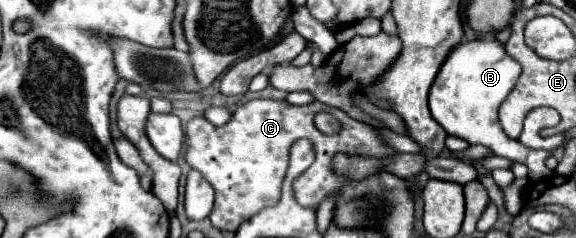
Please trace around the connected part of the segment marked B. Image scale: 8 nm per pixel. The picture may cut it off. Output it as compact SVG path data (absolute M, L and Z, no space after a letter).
M491 32L489 38L461 42L459 46L455 46L449 52L447 60L443 62L443 66L431 86L429 108L431 108L433 118L445 128L447 134L459 136L459 138L467 140L469 144L483 144L483 146L491 148L491 152L497 156L525 162L529 166L529 180L539 182L553 174L545 166L545 158L551 156L551 152L549 150L529 150L523 144L519 144L517 140L511 140L503 132L503 128L497 120L497 110L499 110L501 102L513 90L513 86L521 74L521 66L515 58L511 58L505 52L505 44L501 44L495 36L497 36L497 32Z

